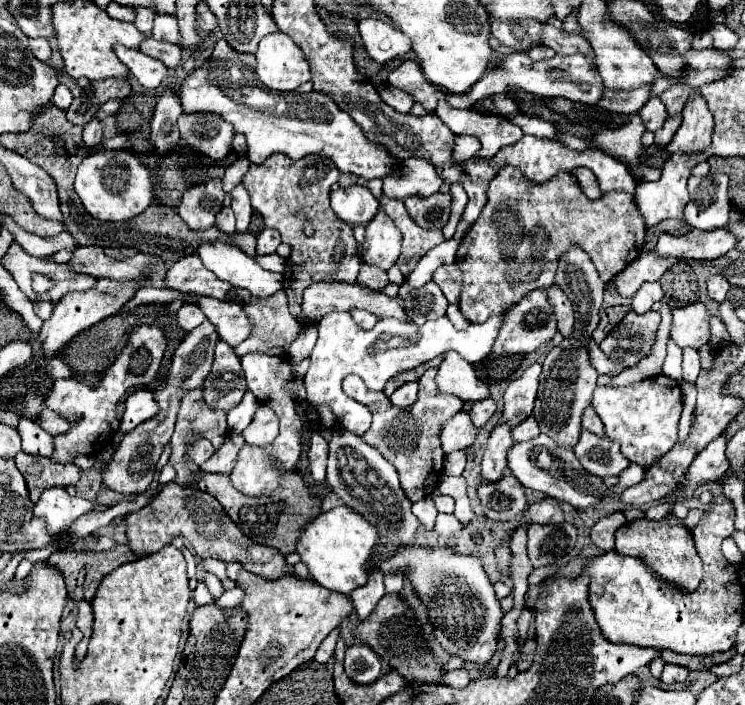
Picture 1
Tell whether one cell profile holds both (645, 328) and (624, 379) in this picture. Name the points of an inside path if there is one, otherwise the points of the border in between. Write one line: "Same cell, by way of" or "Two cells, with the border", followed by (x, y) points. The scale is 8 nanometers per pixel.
Two cells, with the border (627, 367), (635, 366), (640, 360), (643, 360), (650, 354), (652, 346), (655, 344), (660, 324)

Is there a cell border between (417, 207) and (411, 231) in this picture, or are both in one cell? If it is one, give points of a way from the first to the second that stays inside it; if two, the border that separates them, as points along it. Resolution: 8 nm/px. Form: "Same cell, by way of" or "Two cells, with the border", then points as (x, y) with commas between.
Two cells, with the border (404, 201), (408, 214), (410, 214), (412, 220), (414, 220), (414, 222), (416, 222), (418, 226), (421, 226), (422, 228), (428, 230), (442, 229)

